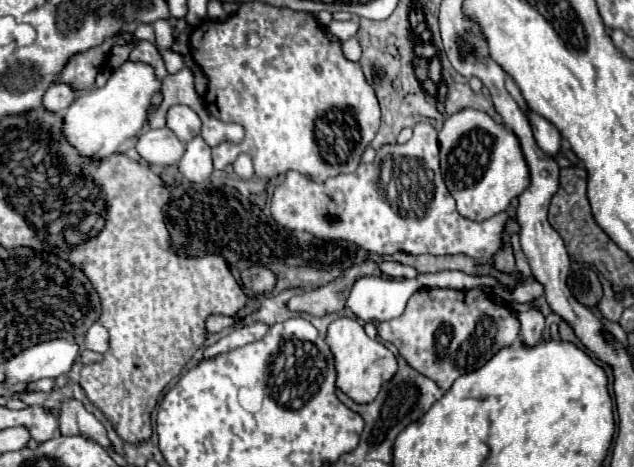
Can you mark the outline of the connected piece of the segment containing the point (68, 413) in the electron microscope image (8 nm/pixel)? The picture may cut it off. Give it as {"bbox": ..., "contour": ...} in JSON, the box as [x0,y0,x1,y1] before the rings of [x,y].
{"bbox":[58,399,112,449],"contour":[[[76,399],[64,401],[58,419],[60,419],[62,435],[80,435],[80,437],[94,439],[104,449],[112,447],[104,425],[92,413],[88,413],[80,401],[76,401]]]}

